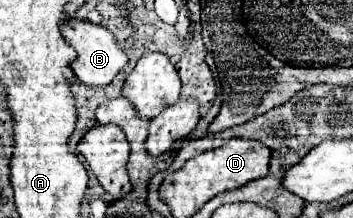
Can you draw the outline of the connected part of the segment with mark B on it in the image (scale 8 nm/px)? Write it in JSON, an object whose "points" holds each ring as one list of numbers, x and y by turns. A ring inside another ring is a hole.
{"points":[[65,16,61,32,63,32,63,36,67,38,67,42,77,52,77,58,73,60,71,68,75,72,75,76,83,84,89,84,89,86,107,86,127,66,125,52,115,44,115,38,113,38,113,34,107,28,91,24,91,22,85,22,85,20,75,20,75,18]]}

